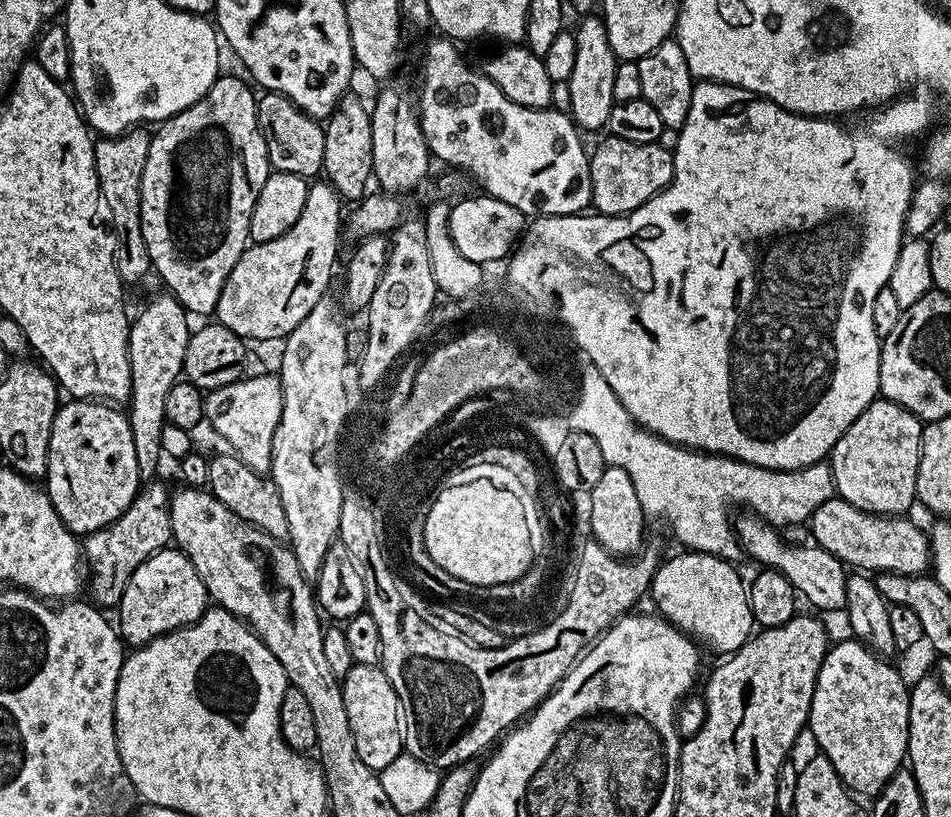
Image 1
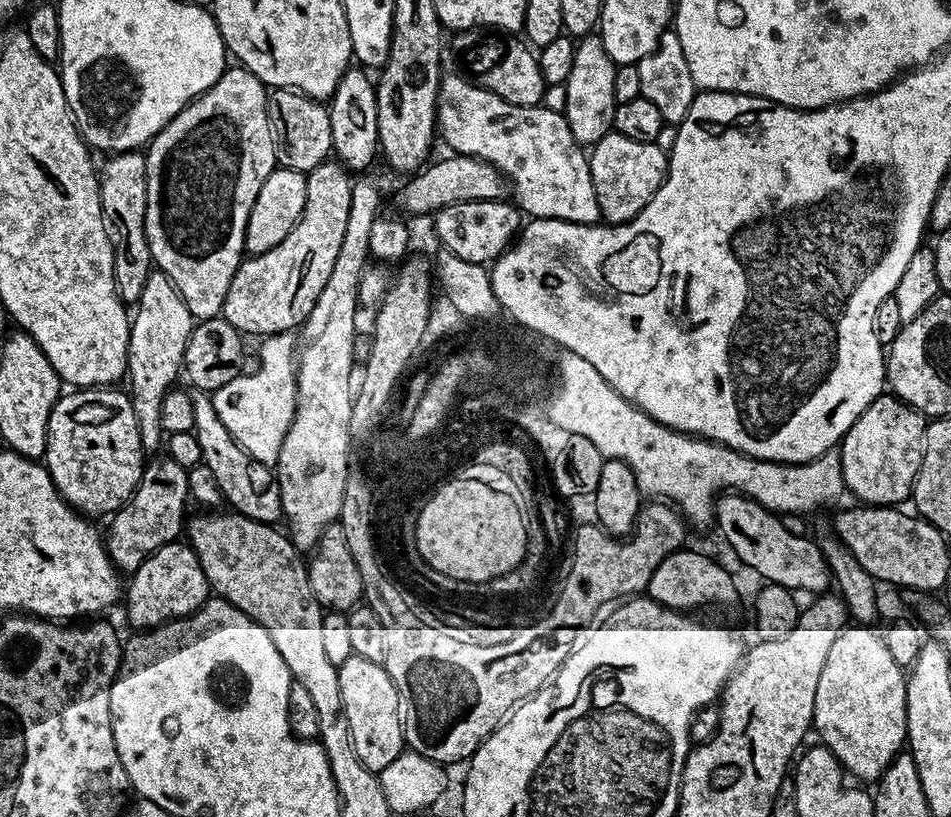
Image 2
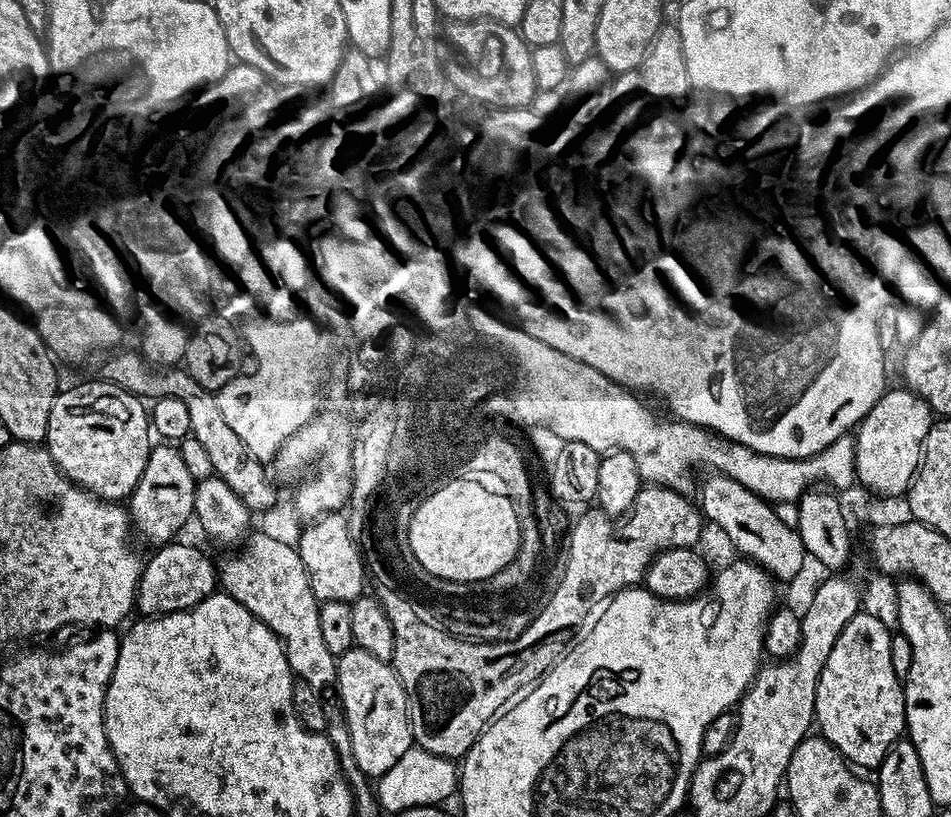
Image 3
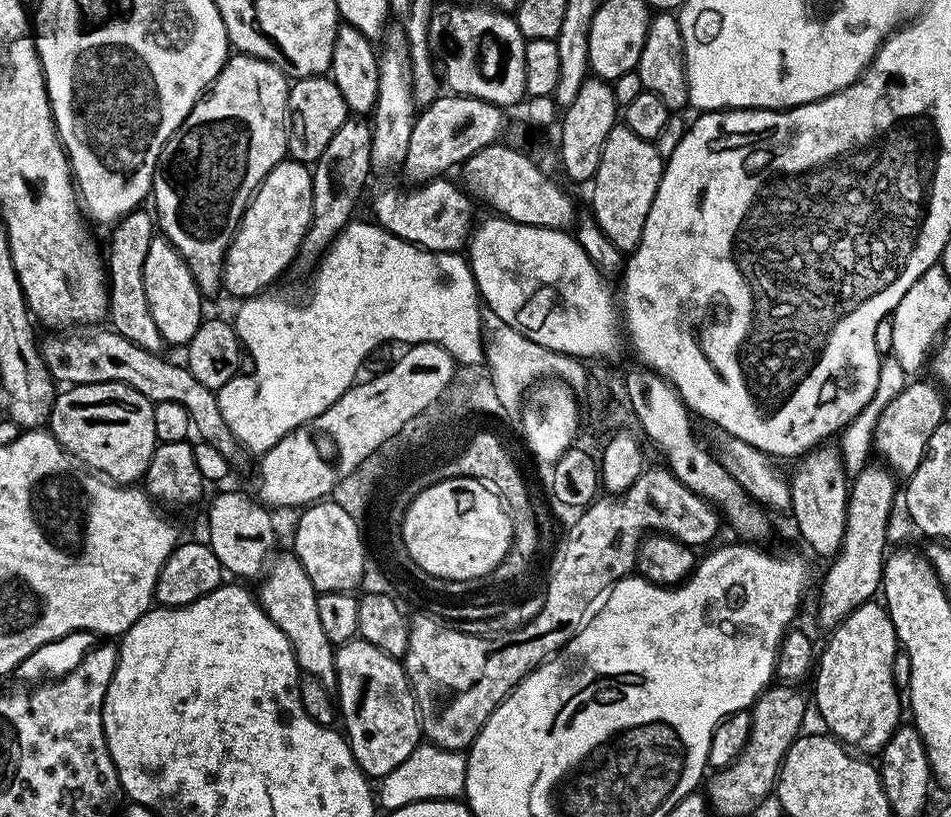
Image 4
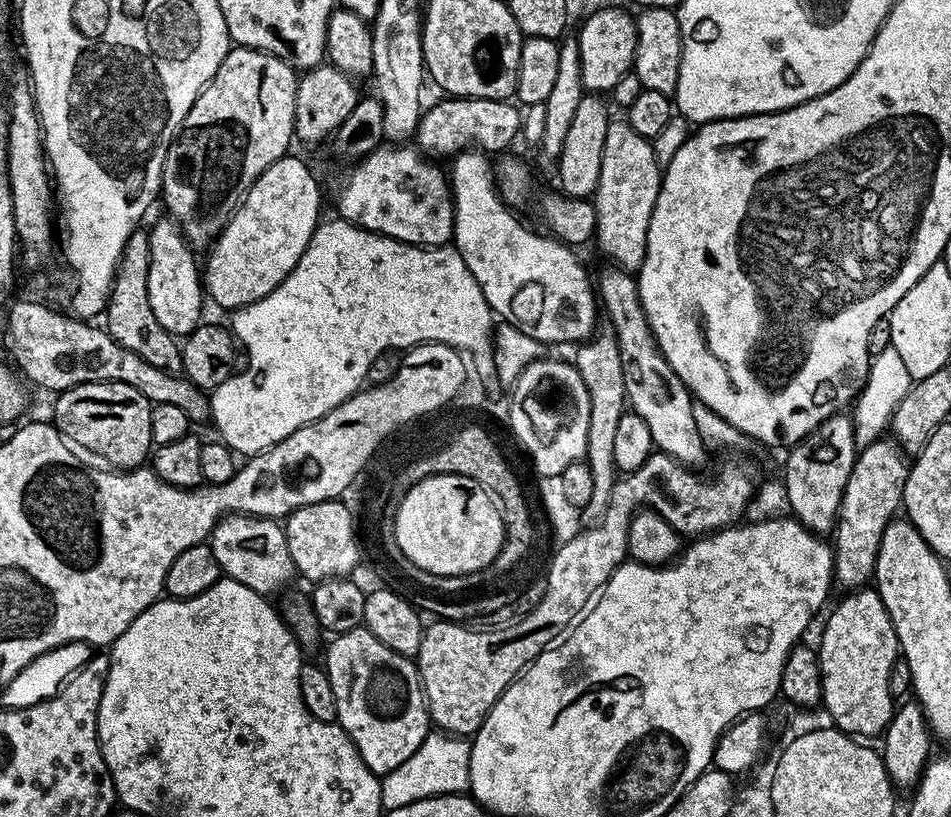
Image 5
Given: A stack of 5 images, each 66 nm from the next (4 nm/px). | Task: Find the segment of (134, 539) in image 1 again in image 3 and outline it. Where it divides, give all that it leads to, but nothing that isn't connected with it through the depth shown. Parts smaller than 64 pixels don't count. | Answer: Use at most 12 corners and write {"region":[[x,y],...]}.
{"region":[[153,445],[128,499],[152,548],[195,515],[196,482],[179,447]]}

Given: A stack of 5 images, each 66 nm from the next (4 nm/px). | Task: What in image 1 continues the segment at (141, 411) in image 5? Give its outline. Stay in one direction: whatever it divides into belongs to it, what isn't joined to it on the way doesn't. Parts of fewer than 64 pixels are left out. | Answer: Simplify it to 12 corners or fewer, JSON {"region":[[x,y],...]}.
{"region":[[68,400],[44,489],[75,536],[122,516],[142,486],[129,417]]}

